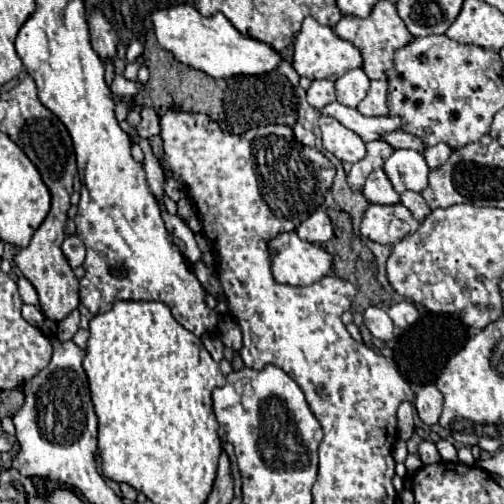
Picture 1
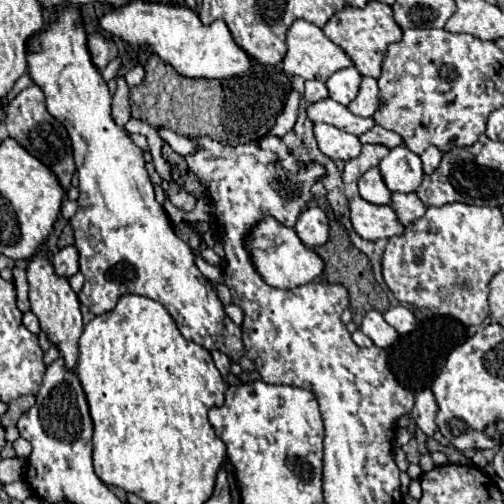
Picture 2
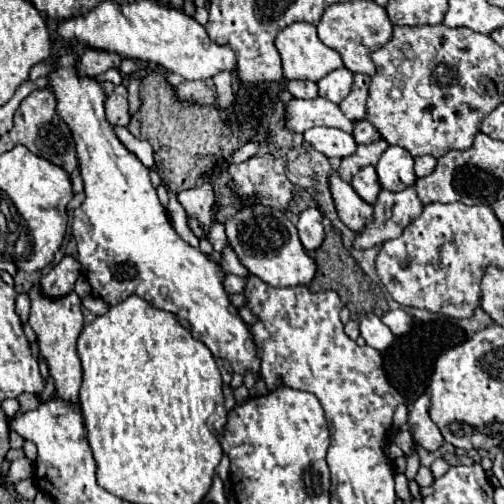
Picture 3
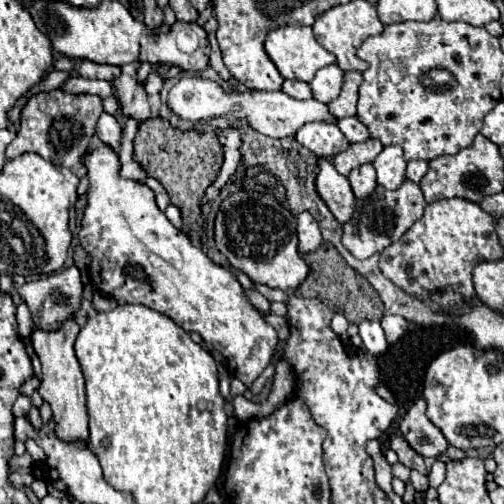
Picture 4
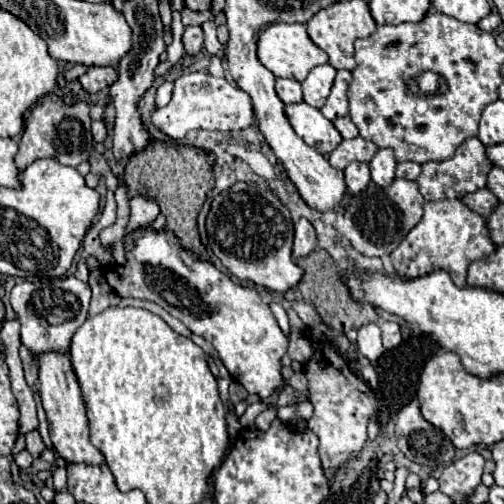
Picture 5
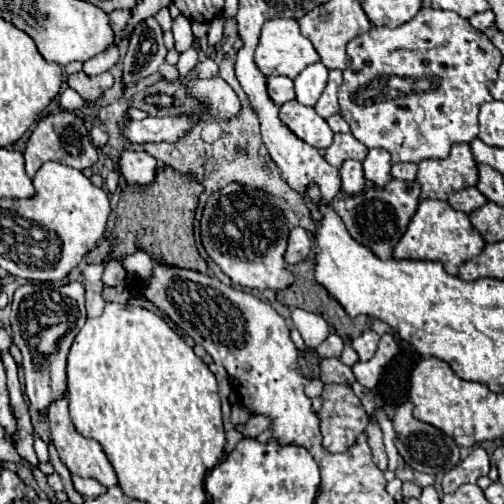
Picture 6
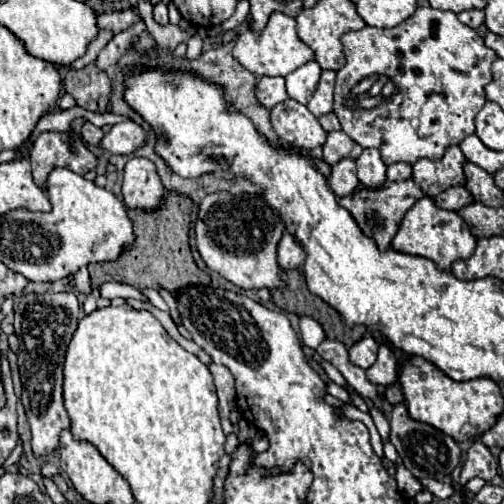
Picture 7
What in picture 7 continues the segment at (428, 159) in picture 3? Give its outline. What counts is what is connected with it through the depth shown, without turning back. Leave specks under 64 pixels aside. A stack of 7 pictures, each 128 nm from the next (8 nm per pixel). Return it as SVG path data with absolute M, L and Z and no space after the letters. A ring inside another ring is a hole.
M396 162L396 164L390 164L388 166L388 172L386 172L388 180L406 180L412 176L412 166L406 164L406 162Z

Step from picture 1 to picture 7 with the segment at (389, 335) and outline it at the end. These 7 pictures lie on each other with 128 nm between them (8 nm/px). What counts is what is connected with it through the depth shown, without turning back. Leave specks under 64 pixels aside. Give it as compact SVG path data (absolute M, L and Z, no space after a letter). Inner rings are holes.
M366 336L350 348L350 362L354 366L360 366L362 370L368 370L376 362L376 354L378 354L376 340L372 336Z

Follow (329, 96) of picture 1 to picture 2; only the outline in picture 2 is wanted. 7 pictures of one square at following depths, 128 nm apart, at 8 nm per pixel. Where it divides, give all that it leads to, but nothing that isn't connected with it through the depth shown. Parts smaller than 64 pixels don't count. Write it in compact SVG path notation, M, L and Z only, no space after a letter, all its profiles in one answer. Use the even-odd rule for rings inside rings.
M308 80L306 82L306 90L304 90L304 98L308 102L318 102L322 98L328 96L328 90L326 90L326 84L322 80Z

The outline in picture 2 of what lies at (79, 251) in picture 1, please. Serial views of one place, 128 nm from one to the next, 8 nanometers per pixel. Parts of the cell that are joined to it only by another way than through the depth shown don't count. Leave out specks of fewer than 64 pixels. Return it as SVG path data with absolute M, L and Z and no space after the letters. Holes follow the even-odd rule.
M66 246L52 256L52 266L56 276L70 278L78 272L78 250L74 246Z

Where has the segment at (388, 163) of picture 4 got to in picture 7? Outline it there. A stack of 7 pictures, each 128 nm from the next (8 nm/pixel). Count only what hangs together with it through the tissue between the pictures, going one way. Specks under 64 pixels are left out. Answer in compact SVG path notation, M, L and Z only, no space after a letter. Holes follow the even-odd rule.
M366 148L360 154L360 158L356 158L356 172L358 172L358 180L368 188L376 188L384 184L386 164L382 162L380 152L376 148Z

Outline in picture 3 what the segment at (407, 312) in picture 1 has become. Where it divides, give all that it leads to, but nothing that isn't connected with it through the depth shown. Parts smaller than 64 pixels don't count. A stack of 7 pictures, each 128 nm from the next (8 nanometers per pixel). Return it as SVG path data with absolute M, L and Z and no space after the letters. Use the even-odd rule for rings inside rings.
M402 308L390 310L388 314L384 314L382 316L382 322L390 328L390 332L394 336L402 336L402 334L406 334L412 328L412 316L406 314Z

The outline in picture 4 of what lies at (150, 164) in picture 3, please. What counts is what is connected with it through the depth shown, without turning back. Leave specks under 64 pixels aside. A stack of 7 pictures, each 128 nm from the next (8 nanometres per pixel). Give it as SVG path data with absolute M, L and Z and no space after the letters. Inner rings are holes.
M102 112L100 114L100 120L96 124L96 136L104 144L108 144L114 150L118 150L120 148L120 138L122 138L122 128L120 128L120 124L118 124L118 120L114 116Z

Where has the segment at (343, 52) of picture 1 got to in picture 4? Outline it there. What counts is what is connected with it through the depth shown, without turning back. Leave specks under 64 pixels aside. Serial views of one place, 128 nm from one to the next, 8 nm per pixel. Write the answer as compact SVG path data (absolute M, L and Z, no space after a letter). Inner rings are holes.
M284 26L284 28L276 28L266 36L264 42L266 54L270 56L270 60L276 64L278 72L282 74L282 78L292 78L292 80L302 80L302 82L310 82L316 74L316 70L334 64L336 56L330 54L328 50L324 50L314 34L310 26Z

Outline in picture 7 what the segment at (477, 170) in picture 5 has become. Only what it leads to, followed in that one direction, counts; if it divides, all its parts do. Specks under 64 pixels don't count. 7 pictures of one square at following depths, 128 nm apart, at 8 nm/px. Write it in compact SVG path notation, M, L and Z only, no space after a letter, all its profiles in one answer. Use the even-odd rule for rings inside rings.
M450 146L440 160L420 158L412 166L412 180L422 188L422 192L430 198L440 194L442 190L464 184L462 164L466 162L462 150L458 146Z

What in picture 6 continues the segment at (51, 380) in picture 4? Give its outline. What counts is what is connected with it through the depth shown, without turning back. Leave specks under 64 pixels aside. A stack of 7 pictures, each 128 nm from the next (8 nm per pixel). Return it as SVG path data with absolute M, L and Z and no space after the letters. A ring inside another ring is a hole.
M68 398L58 400L56 404L52 404L48 408L48 424L50 424L50 432L52 432L52 442L60 454L60 460L66 464L66 468L80 478L94 478L98 480L102 486L106 488L114 488L118 486L118 478L116 472L112 468L112 464L108 462L106 454L102 452L100 444L96 440L86 440L82 434L76 432L70 416L68 416Z

